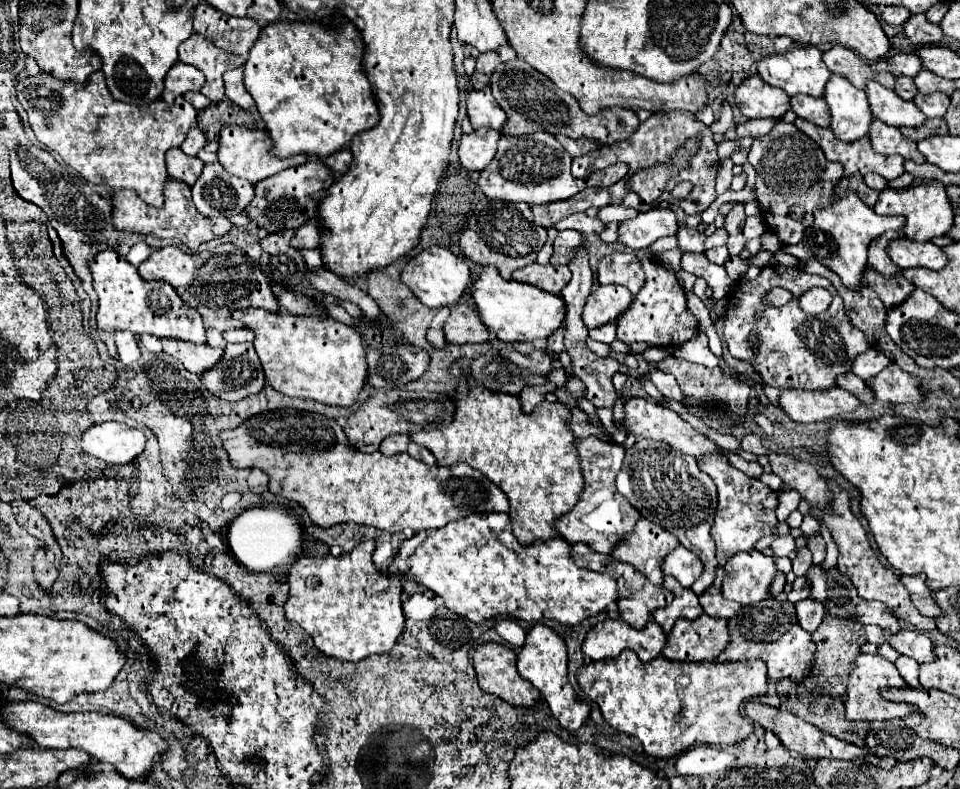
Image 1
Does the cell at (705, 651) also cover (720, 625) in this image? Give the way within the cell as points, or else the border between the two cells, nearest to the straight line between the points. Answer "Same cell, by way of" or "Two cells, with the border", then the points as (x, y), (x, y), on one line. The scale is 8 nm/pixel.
Same cell, by way of (719, 642)

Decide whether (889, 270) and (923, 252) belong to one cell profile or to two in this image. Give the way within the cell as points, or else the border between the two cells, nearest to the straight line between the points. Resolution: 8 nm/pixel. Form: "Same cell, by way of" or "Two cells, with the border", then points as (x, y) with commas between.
Two cells, with the border (901, 270), (892, 261), (892, 259), (889, 258), (888, 252), (886, 251), (886, 247), (888, 246), (888, 243), (890, 241), (894, 241), (903, 236)

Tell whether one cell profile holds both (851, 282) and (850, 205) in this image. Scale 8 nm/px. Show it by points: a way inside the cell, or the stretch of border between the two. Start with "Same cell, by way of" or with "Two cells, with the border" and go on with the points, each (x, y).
Same cell, by way of (852, 273), (845, 246)

